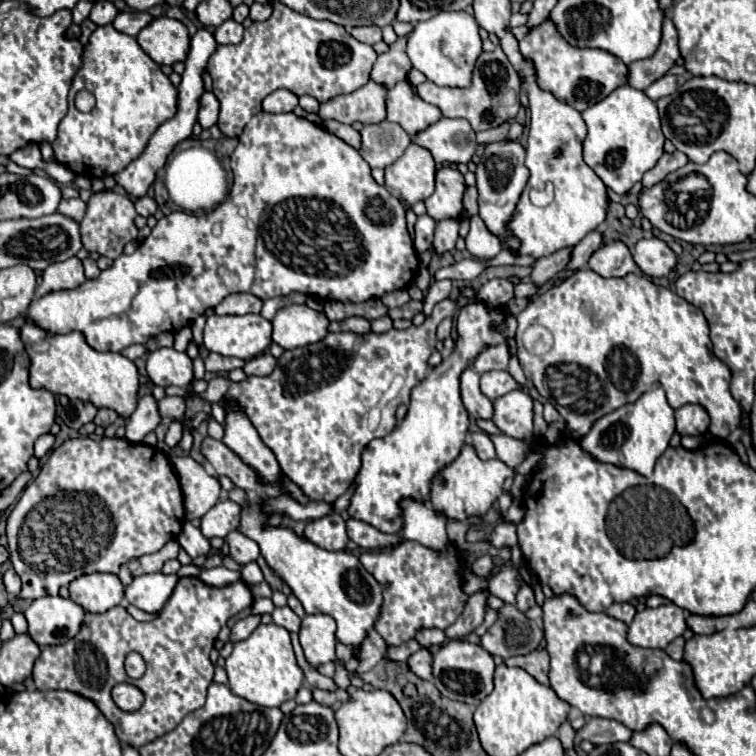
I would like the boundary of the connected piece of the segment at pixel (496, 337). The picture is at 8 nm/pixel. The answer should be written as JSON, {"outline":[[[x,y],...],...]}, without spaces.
{"outline":[[[470,303],[458,311],[458,343],[454,353],[434,367],[428,377],[412,389],[410,409],[396,431],[382,439],[372,439],[362,453],[362,465],[356,475],[356,489],[348,505],[352,519],[364,521],[382,533],[400,533],[400,501],[412,497],[426,501],[430,497],[432,477],[450,465],[466,443],[468,413],[460,399],[460,373],[482,351],[484,345],[504,343],[504,337],[490,329],[492,323],[504,319],[498,309],[488,309],[484,303]]]}

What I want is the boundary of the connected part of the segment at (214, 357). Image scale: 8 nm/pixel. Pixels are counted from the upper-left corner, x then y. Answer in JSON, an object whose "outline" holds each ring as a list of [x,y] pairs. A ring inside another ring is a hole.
{"outline":[[[210,353],[204,359],[204,363],[206,363],[206,371],[212,371],[212,373],[228,373],[230,369],[236,369],[236,367],[244,365],[242,359],[224,357],[224,355],[218,355],[218,353]]]}

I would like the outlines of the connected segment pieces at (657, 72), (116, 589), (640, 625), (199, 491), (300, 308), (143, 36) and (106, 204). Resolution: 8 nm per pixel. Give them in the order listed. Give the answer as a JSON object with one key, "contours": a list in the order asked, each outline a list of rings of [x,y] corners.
{"contours":[[[[666,17],[664,25],[662,25],[662,43],[660,43],[658,51],[644,61],[634,61],[632,65],[628,65],[628,69],[630,69],[628,83],[634,89],[644,91],[652,81],[666,75],[666,71],[676,63],[678,57],[680,57],[680,51],[678,51],[676,27],[674,27],[672,19]]],[[[112,573],[80,575],[70,583],[70,599],[84,611],[106,613],[108,609],[120,605],[124,599],[124,587]]],[[[660,605],[636,613],[628,627],[628,641],[638,647],[664,649],[672,639],[680,637],[686,629],[686,613],[674,605]]],[[[172,457],[172,465],[184,491],[186,519],[202,517],[220,499],[220,481],[208,475],[204,467],[192,457]]],[[[290,305],[276,313],[272,319],[272,339],[282,349],[296,349],[320,343],[328,333],[328,317],[308,305]]],[[[154,17],[138,35],[138,45],[158,65],[172,65],[184,61],[190,49],[188,29],[170,17]]],[[[104,191],[104,193],[92,193],[92,197],[86,203],[86,215],[80,221],[80,237],[84,241],[86,251],[96,251],[100,255],[106,255],[110,259],[116,259],[122,255],[122,249],[128,241],[134,241],[138,237],[138,229],[134,225],[136,219],[136,209],[130,197],[118,195],[114,191]]]]}

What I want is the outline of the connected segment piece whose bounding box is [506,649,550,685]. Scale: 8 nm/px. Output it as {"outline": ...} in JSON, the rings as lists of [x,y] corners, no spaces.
{"outline":[[[534,649],[532,653],[528,653],[524,657],[510,657],[506,661],[506,665],[510,665],[510,667],[522,667],[542,685],[548,685],[548,663],[550,663],[550,657],[548,657],[546,649]]]}

